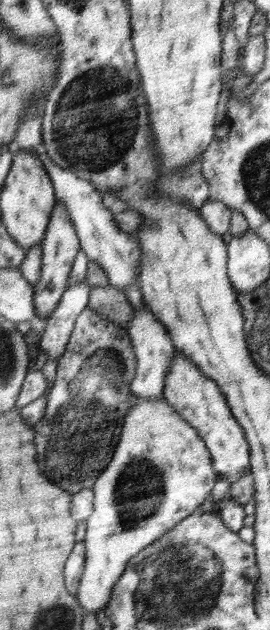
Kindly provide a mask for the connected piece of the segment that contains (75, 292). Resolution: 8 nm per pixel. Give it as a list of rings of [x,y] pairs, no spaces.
[[[86,279],[75,287],[67,287],[53,313],[47,317],[39,345],[49,361],[58,361],[65,353],[77,316],[88,307],[89,290]]]

